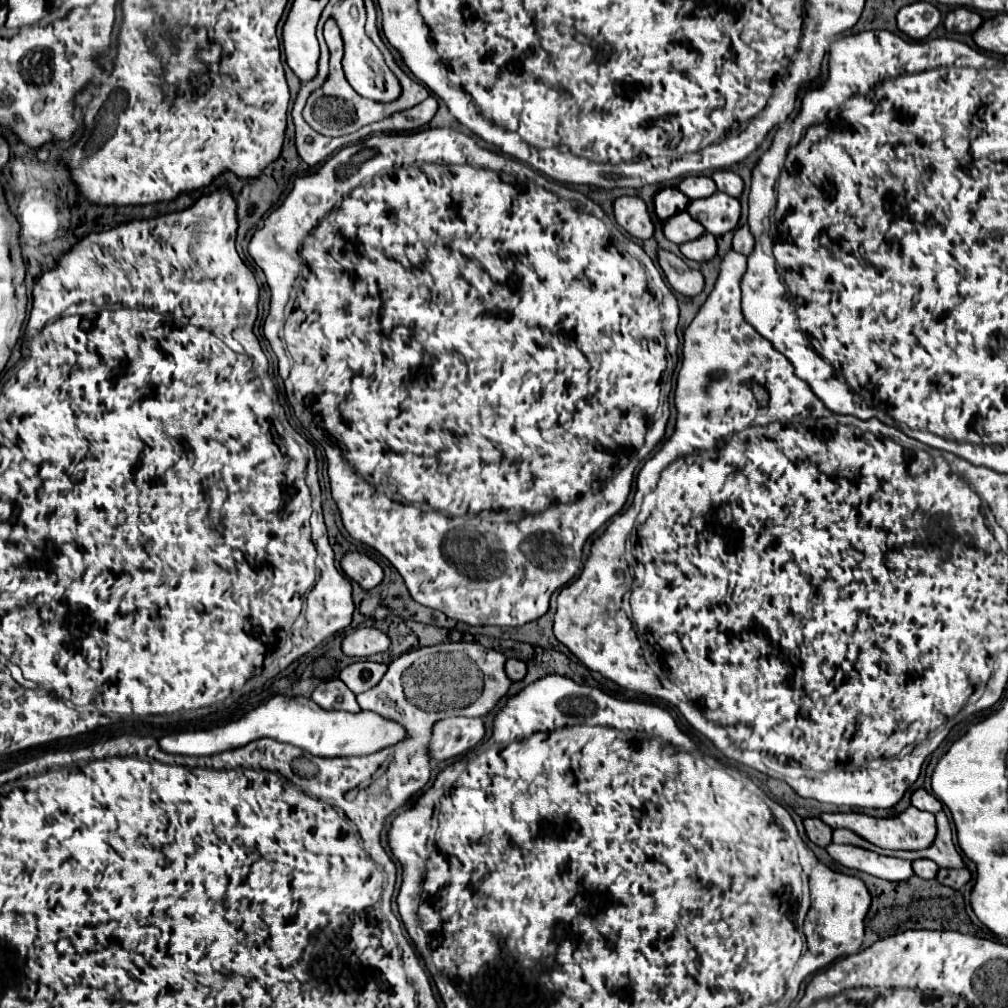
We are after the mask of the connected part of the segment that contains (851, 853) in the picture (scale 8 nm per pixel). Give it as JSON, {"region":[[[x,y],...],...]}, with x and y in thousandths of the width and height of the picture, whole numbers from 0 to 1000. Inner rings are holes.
{"region":[[[824,835],[820,839],[820,845],[822,845],[822,849],[826,853],[834,855],[836,859],[860,865],[860,867],[876,871],[876,873],[896,875],[896,873],[900,873],[906,867],[902,853],[874,849],[870,845],[864,845],[864,843],[858,843],[858,841],[852,841],[852,839],[826,837]]]}

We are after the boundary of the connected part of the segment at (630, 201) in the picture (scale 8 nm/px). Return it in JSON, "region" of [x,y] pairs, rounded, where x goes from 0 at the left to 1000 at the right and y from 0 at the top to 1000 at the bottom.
{"region":[[[616,194],[608,200],[610,218],[630,236],[642,238],[648,234],[648,220],[642,204],[634,194]]]}

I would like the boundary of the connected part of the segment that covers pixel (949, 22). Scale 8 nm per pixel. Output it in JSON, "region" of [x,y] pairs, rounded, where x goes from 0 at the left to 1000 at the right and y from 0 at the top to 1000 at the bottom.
{"region":[[[947,8],[947,10],[939,12],[936,26],[941,32],[965,32],[973,22],[975,22],[975,18],[967,10]]]}

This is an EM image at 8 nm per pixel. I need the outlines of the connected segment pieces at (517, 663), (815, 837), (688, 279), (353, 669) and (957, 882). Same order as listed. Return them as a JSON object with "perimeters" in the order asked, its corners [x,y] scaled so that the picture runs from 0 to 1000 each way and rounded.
{"perimeters":[[[[505,653],[503,659],[501,659],[501,667],[503,671],[513,677],[513,675],[519,675],[521,669],[523,669],[523,659],[519,655],[513,655],[513,653]]],[[[799,812],[797,817],[799,817],[799,825],[803,833],[809,835],[811,839],[818,841],[824,835],[824,821],[818,815],[814,815],[813,812]]],[[[652,248],[654,264],[660,270],[662,280],[678,294],[691,294],[697,288],[697,272],[693,268],[684,266],[674,254],[664,248]]],[[[362,655],[362,657],[352,657],[340,663],[336,673],[340,675],[344,683],[348,683],[348,687],[358,688],[362,685],[368,685],[372,679],[376,679],[382,667],[384,667],[384,659]]],[[[934,861],[930,865],[930,873],[934,877],[938,877],[938,879],[943,879],[943,881],[951,883],[961,873],[961,863],[957,863],[957,861],[951,861],[951,863],[947,863],[947,861]]]]}

